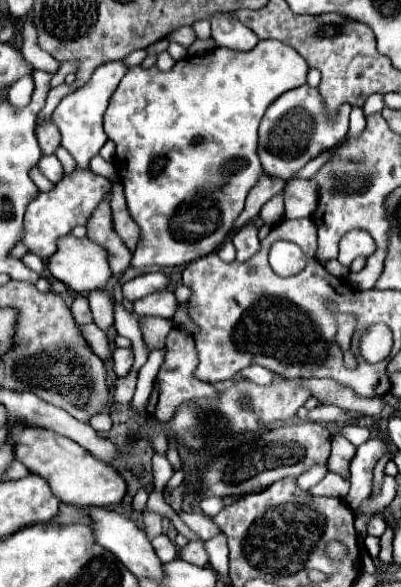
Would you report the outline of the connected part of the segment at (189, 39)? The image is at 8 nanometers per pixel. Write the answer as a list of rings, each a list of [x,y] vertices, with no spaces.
[[[184,26],[184,28],[174,30],[174,32],[168,36],[168,40],[170,40],[170,42],[176,42],[176,44],[180,44],[180,46],[184,46],[184,48],[190,48],[190,44],[196,40],[196,36],[194,36],[194,30],[192,30],[190,26]]]

